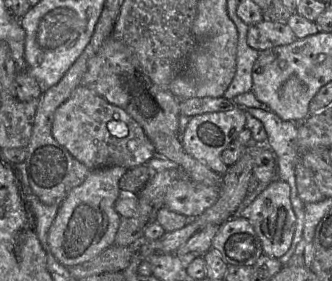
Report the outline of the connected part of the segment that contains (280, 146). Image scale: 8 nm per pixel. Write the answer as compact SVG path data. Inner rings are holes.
M244 108L252 117L262 122L267 133L266 146L274 153L276 178L290 185L290 200L296 215L296 230L289 250L279 258L287 265L298 243L303 239L305 203L298 197L295 169L299 161L297 136L299 126L295 122L285 121L274 112L256 108Z

